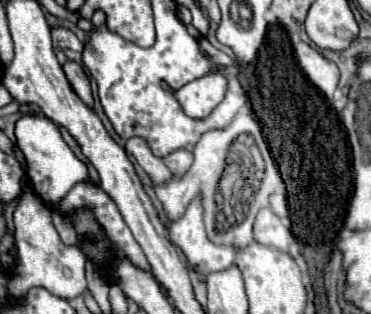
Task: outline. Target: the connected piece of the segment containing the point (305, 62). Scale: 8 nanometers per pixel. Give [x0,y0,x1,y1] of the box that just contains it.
[295,43,339,99]

